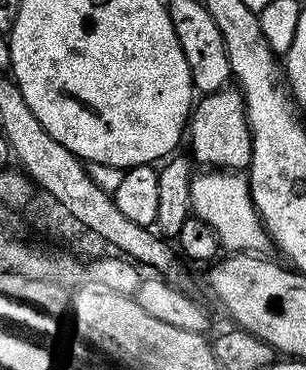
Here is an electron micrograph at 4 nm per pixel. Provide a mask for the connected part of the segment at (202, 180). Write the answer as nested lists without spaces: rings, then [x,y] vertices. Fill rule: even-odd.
[[[207,170],[205,174],[194,175],[190,186],[190,209],[194,217],[205,221],[212,227],[218,243],[224,251],[231,254],[247,254],[250,252],[261,252],[266,245],[269,246],[271,239],[268,229],[257,212],[257,207],[249,190],[248,177],[233,170]]]

